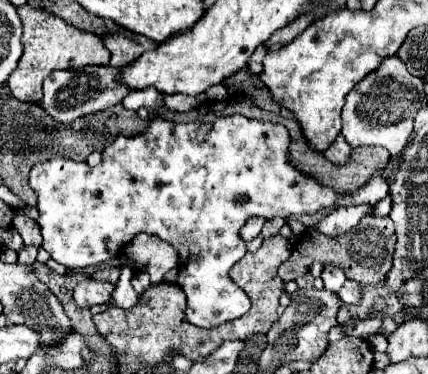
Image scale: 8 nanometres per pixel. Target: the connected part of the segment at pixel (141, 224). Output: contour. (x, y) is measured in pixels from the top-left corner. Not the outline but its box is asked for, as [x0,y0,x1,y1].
[30,88,388,328]

